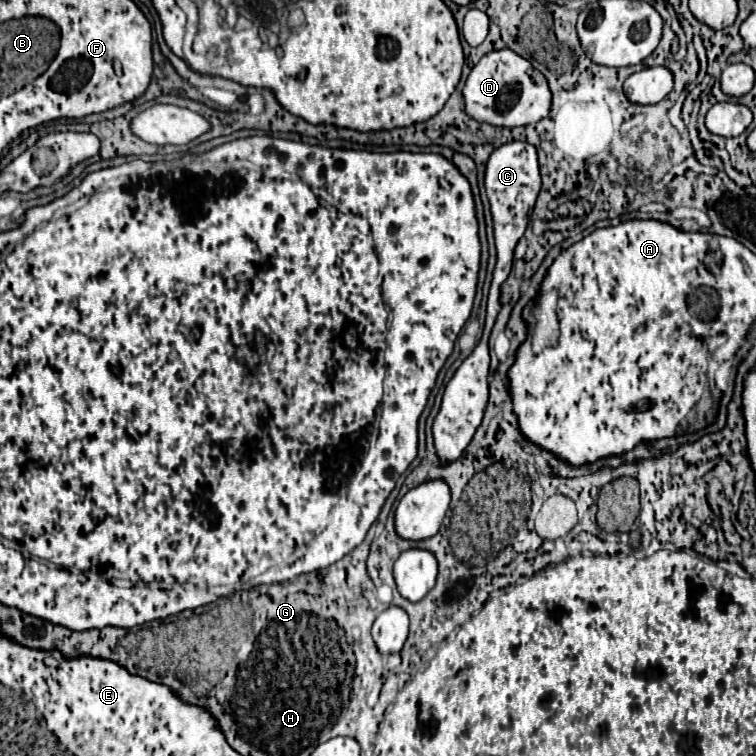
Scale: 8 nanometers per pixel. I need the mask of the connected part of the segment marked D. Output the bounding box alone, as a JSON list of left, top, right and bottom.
[463,47,551,127]

